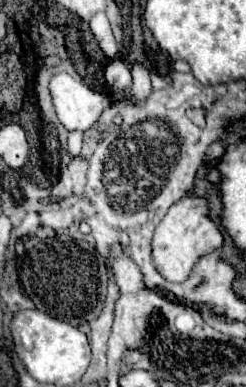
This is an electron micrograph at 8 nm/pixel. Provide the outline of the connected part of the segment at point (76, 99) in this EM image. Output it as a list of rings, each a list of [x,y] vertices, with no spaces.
[[[55,73],[49,81],[49,93],[57,109],[59,121],[67,131],[79,129],[87,131],[95,125],[97,117],[111,107],[109,97],[89,89],[79,79],[73,79],[69,73]]]

